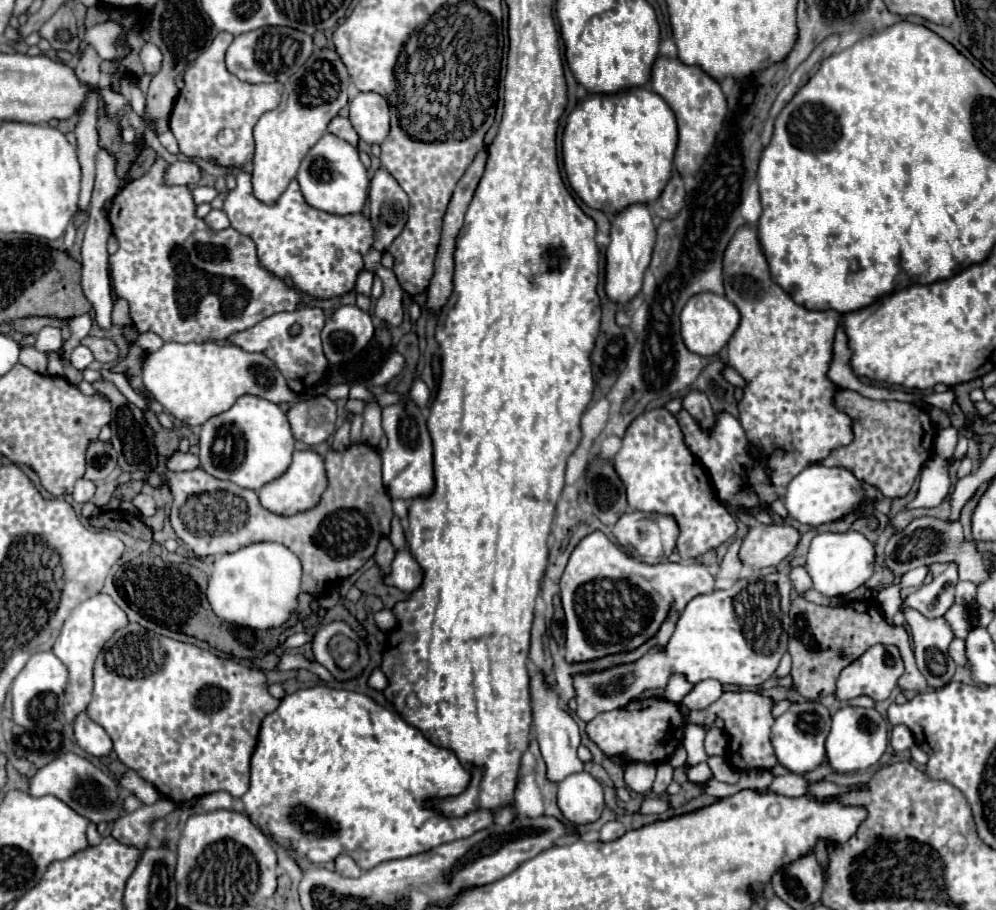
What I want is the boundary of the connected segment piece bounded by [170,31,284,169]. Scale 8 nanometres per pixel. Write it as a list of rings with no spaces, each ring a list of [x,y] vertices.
[[[218,33],[212,45],[186,69],[184,87],[170,115],[170,131],[178,139],[180,153],[188,159],[214,159],[224,167],[242,169],[242,165],[250,163],[254,157],[252,129],[266,111],[278,107],[284,85],[278,81],[252,85],[228,73],[224,55],[232,39],[234,35],[230,33]]]

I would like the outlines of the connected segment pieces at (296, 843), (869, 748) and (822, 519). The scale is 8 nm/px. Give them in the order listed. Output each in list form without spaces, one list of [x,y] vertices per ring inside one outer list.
[[[318,685],[318,687],[310,687],[310,689],[300,689],[292,695],[286,695],[280,703],[280,707],[270,713],[260,729],[260,741],[256,745],[256,751],[252,755],[252,777],[250,777],[250,789],[248,793],[242,797],[244,809],[250,815],[250,819],[270,831],[274,837],[278,837],[282,843],[290,845],[290,855],[294,859],[310,859],[312,863],[330,863],[334,861],[338,855],[350,855],[360,869],[368,871],[372,867],[376,867],[382,861],[390,861],[390,859],[404,859],[404,857],[412,857],[418,853],[424,853],[428,849],[434,849],[442,843],[448,841],[456,841],[456,839],[464,839],[474,835],[480,829],[486,829],[488,825],[494,823],[496,811],[490,809],[476,809],[464,817],[444,817],[442,813],[438,813],[434,807],[428,807],[428,801],[432,799],[448,799],[448,797],[456,797],[460,795],[468,783],[472,779],[472,773],[466,771],[460,761],[456,759],[456,755],[450,749],[442,749],[432,745],[416,727],[408,725],[394,709],[382,707],[378,705],[374,699],[370,699],[368,695],[356,693],[356,691],[346,691],[346,689],[334,689],[334,687],[326,687],[326,685]]]
[[[842,707],[832,717],[832,729],[826,737],[826,757],[834,771],[850,773],[858,769],[868,769],[870,765],[878,763],[888,747],[888,727],[886,719],[876,709],[862,709],[862,707]]]
[[[808,465],[804,471],[800,471],[784,489],[784,505],[788,509],[788,515],[804,525],[818,527],[822,523],[836,521],[856,509],[864,499],[864,491],[860,487],[860,481],[842,467],[824,467],[824,465]]]

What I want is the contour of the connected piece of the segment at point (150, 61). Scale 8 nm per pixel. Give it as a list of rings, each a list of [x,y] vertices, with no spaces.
[[[146,43],[142,49],[140,49],[140,61],[144,65],[144,71],[148,75],[154,75],[160,71],[160,63],[162,63],[162,53],[160,49],[156,49],[156,45],[152,43]]]

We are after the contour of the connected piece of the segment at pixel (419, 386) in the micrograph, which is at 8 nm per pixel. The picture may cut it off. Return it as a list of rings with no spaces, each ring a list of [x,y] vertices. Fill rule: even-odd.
[[[418,379],[418,381],[414,383],[414,387],[410,389],[410,397],[412,397],[412,401],[414,401],[420,409],[426,409],[428,403],[430,403],[430,389],[428,389],[428,385]]]

